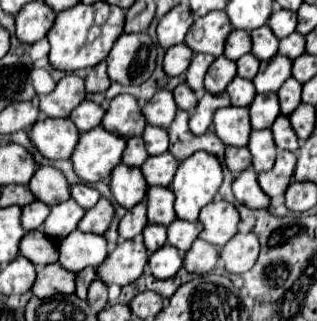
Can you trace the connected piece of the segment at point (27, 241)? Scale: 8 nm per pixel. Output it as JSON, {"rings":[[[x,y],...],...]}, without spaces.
{"rings":[[[41,229],[29,231],[21,243],[19,243],[19,253],[27,257],[33,265],[47,265],[55,263],[59,253],[57,253],[57,243],[47,239],[47,235]]]}

